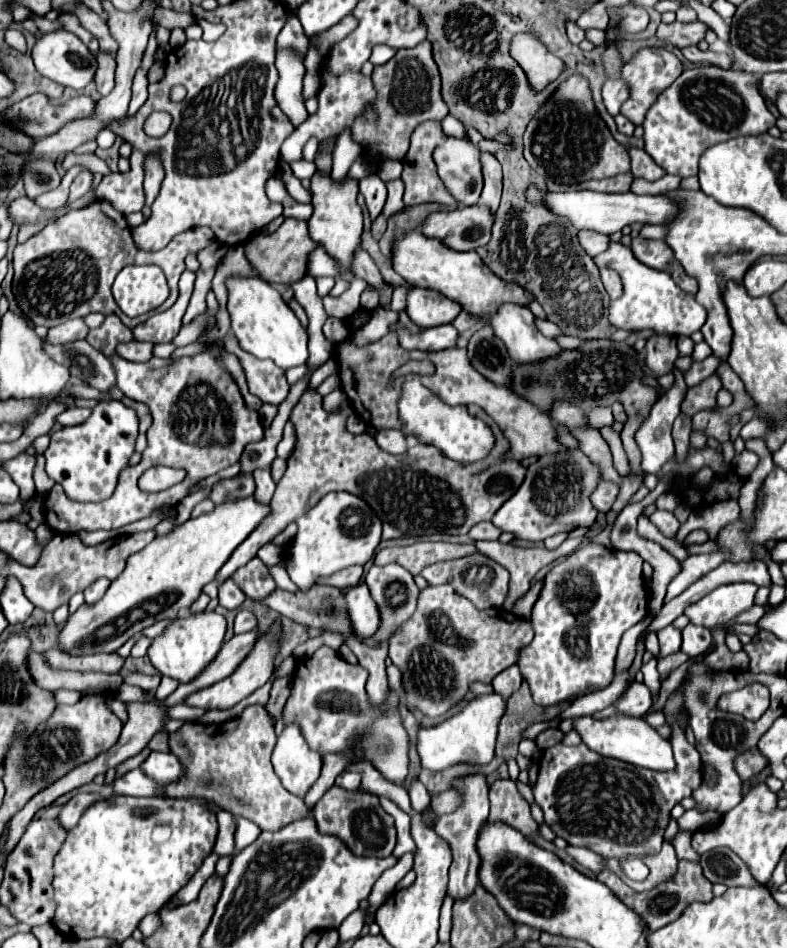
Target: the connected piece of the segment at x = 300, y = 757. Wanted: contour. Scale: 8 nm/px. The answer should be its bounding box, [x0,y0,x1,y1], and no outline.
[273,726,321,798]

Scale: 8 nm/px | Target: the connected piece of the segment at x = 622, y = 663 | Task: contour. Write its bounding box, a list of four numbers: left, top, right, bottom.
[617,614,651,674]

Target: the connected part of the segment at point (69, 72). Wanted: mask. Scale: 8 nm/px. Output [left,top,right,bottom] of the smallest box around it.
[31,30,95,90]

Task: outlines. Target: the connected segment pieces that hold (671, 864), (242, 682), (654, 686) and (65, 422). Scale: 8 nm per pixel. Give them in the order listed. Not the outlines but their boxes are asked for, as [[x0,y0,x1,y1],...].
[[629,844,677,892],[185,618,283,710],[641,658,661,703],[55,406,91,426]]

